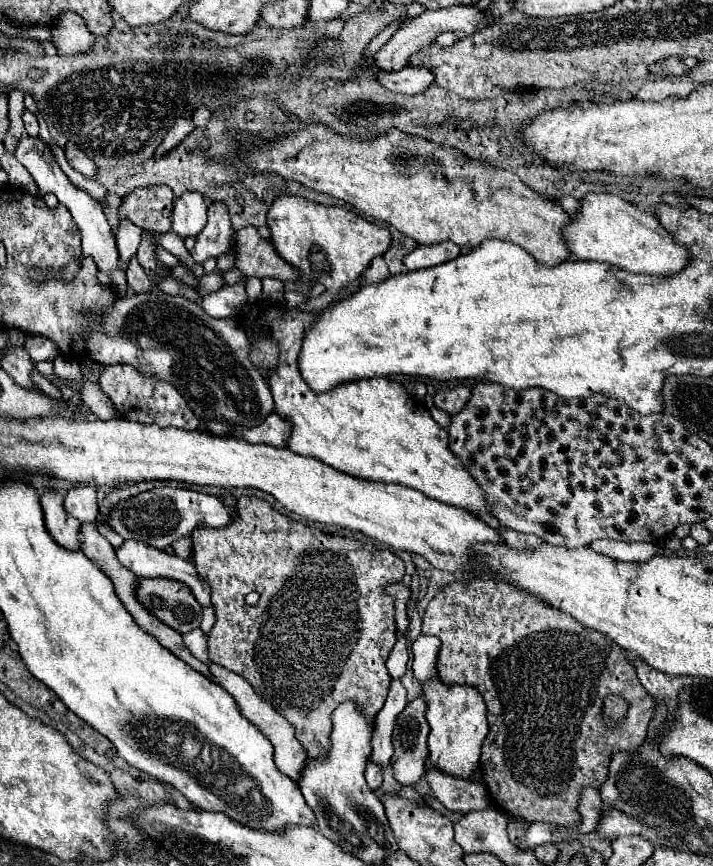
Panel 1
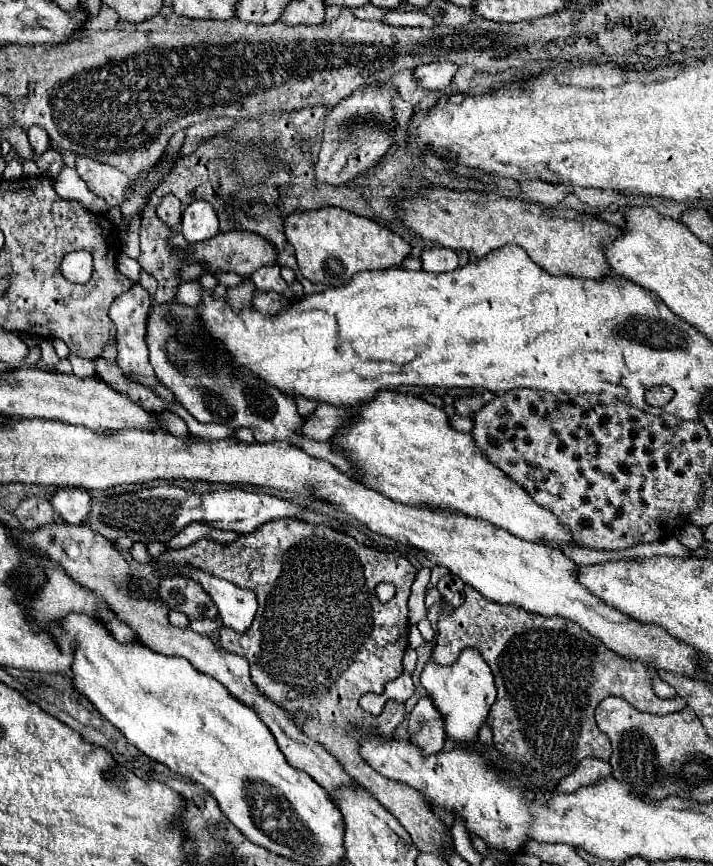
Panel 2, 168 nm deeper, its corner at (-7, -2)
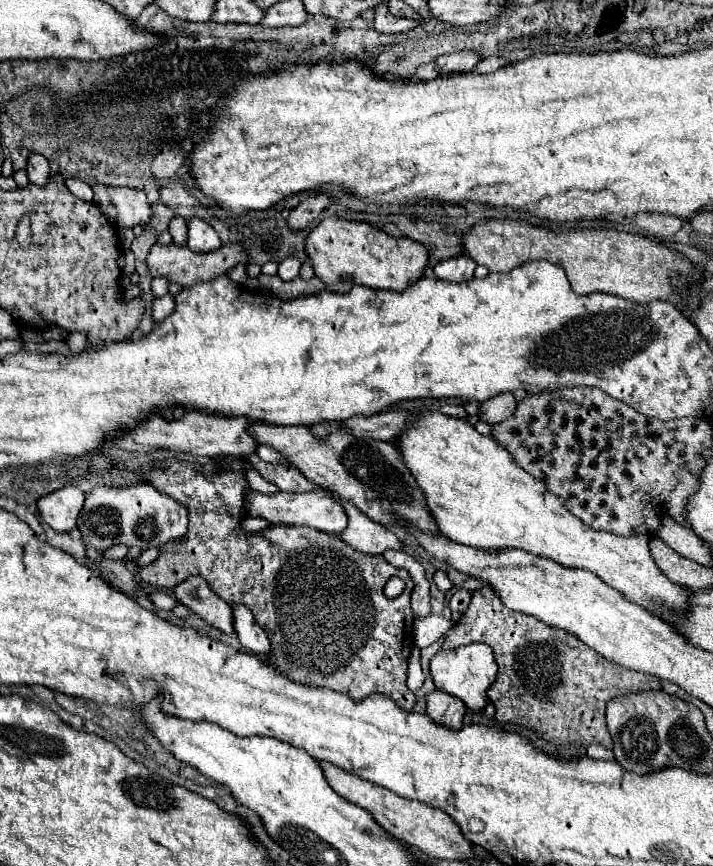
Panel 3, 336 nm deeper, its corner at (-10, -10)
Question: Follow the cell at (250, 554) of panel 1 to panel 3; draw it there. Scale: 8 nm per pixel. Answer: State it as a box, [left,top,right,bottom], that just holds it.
[139,456,415,710]

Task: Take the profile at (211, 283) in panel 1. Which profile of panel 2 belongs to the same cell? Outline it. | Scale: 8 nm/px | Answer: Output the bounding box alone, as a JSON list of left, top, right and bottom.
[176,280,204,306]

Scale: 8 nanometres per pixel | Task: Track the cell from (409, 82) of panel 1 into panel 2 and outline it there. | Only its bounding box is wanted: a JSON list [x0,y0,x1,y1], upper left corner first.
[414,62,456,90]

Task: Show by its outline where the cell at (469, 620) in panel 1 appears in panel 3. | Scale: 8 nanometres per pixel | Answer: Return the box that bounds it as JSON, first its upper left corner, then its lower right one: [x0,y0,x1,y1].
[443,586,661,748]

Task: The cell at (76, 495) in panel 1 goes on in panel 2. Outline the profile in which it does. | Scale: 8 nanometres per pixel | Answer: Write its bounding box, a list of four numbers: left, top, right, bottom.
[52,488,92,524]

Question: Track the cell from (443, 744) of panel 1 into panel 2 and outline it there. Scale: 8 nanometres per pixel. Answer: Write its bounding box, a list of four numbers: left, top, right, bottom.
[420,648,496,744]

